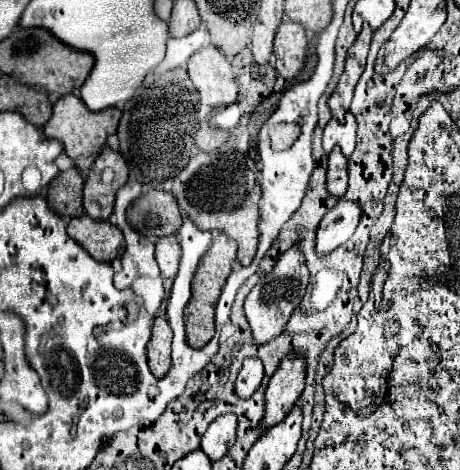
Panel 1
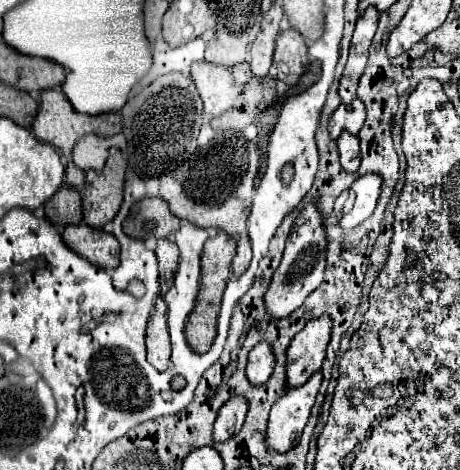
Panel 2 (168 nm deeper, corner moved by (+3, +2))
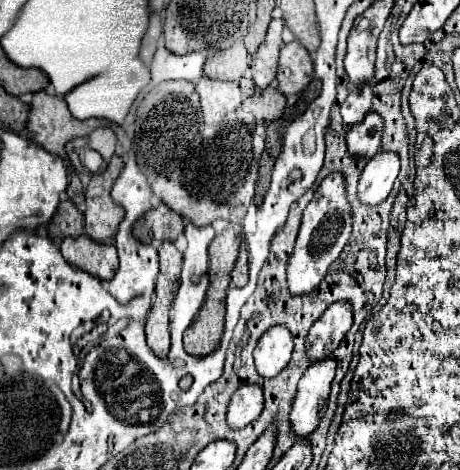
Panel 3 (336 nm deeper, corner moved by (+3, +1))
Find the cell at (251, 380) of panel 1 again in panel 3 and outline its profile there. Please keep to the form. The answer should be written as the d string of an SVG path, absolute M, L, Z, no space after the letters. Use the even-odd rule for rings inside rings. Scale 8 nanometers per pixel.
M278 324L266 330L262 338L258 340L254 348L254 360L256 360L256 370L264 378L276 376L292 358L294 342L290 330L286 326Z

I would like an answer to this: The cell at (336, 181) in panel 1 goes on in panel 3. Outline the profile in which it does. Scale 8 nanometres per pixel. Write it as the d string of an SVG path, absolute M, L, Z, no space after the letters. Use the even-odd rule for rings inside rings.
M370 110L366 114L364 122L358 126L352 126L346 134L348 152L358 158L372 158L382 142L382 116L376 110Z

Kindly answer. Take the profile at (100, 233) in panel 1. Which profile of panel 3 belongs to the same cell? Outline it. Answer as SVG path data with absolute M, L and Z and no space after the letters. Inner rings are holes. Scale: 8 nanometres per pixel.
M88 236L66 238L60 252L70 266L76 266L98 280L112 280L118 270L118 254L110 244L98 244Z

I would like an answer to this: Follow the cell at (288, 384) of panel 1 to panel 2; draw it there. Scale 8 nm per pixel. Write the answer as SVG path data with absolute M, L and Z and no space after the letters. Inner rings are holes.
M320 317L294 335L286 351L286 391L304 385L314 373L320 371L326 345L330 341L330 327L330 319Z

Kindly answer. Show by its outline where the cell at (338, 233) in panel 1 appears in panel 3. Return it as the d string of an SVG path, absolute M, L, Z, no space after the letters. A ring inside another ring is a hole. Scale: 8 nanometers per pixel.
M380 152L368 160L360 182L358 182L358 196L364 204L378 204L382 202L400 174L400 158L394 152Z

